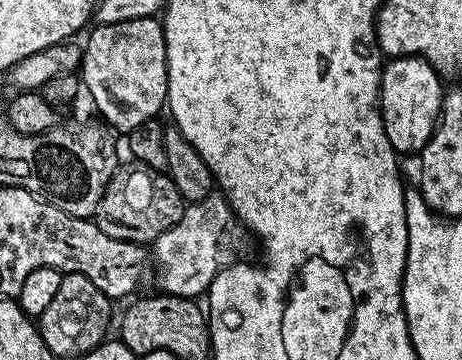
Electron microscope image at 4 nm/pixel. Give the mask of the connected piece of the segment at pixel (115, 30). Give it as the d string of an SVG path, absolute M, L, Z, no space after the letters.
M158 18L138 19L113 25L101 23L94 29L96 31L83 47L82 86L86 94L87 91L91 94L96 109L104 115L102 118L116 132L137 129L137 125L156 118L167 101L167 54L163 24Z

